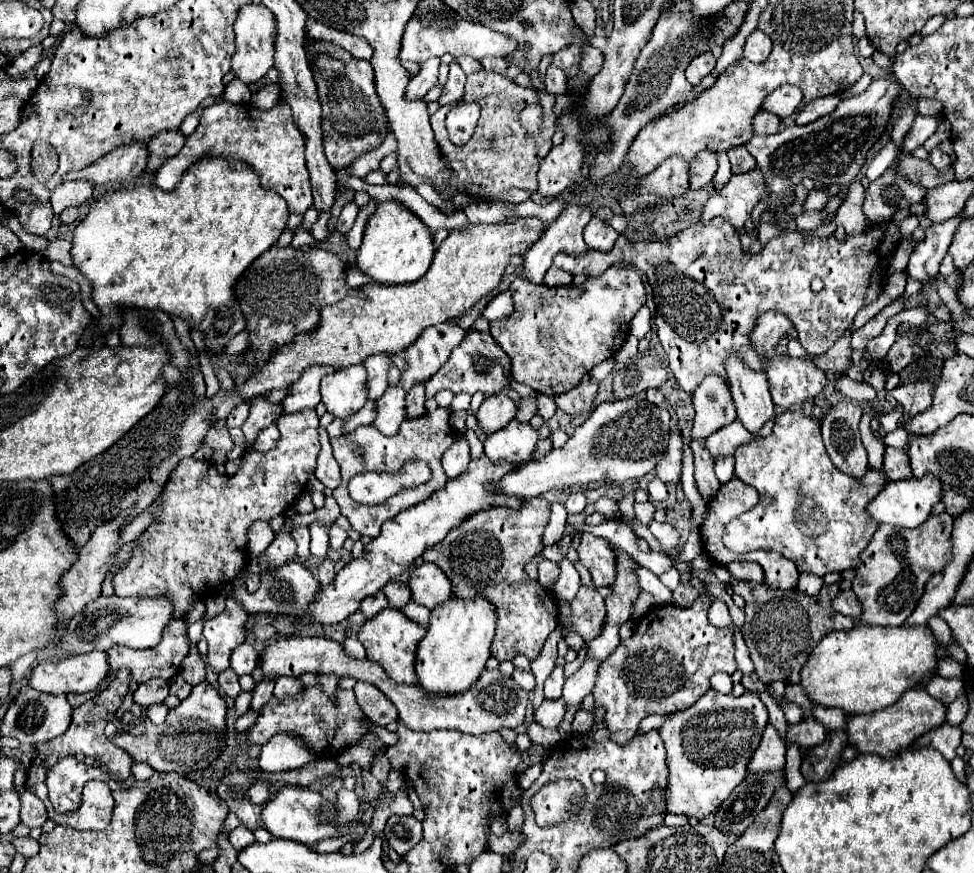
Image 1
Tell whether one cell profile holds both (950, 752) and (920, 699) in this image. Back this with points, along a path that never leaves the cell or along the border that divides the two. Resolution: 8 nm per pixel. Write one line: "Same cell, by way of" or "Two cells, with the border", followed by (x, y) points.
Two cells, with the border (914, 745), (914, 742), (917, 742), (918, 738), (921, 738), (924, 734), (929, 733), (930, 730), (937, 729), (938, 726), (941, 726), (946, 721)

